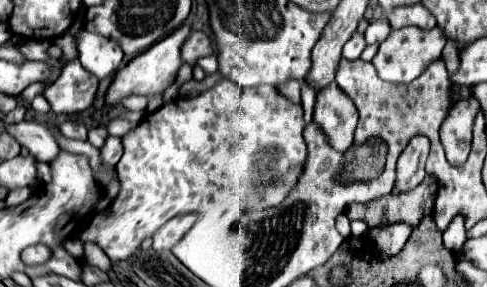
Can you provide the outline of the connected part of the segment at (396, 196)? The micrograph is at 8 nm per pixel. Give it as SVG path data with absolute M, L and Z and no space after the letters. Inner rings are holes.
M427 174L425 180L409 192L391 192L381 200L371 200L369 204L351 204L347 208L349 220L365 220L369 228L379 226L383 220L389 224L409 222L413 228L421 222L423 216L433 212L433 202L437 196L437 180Z

